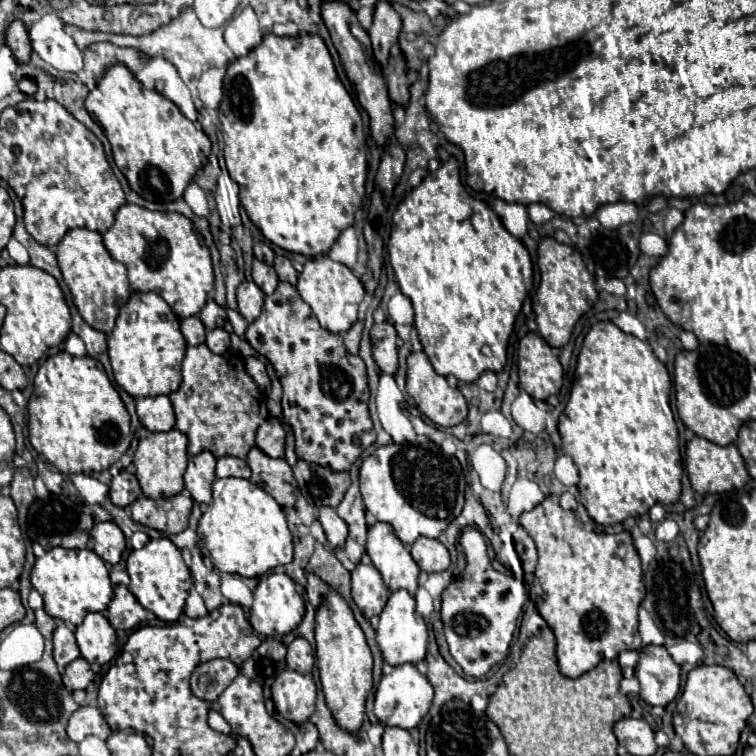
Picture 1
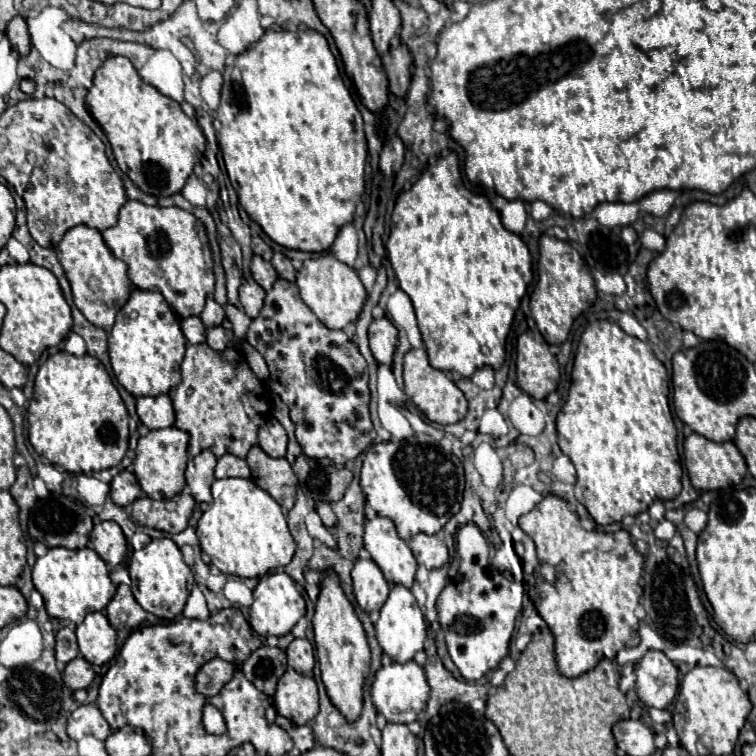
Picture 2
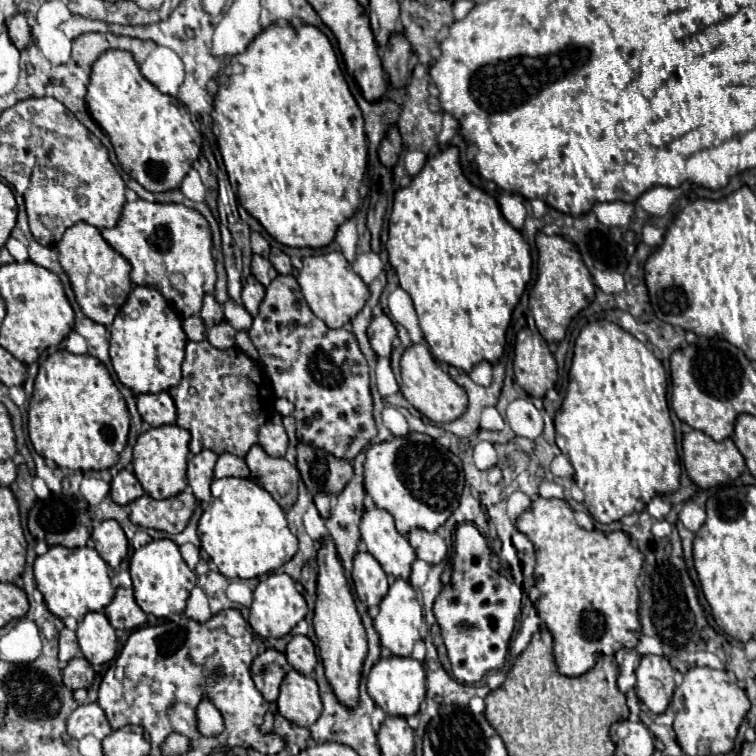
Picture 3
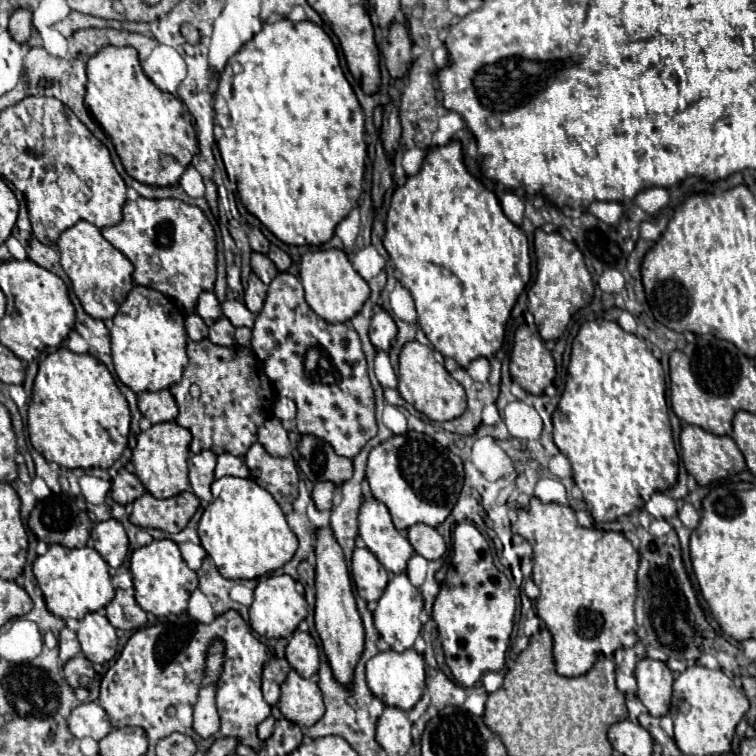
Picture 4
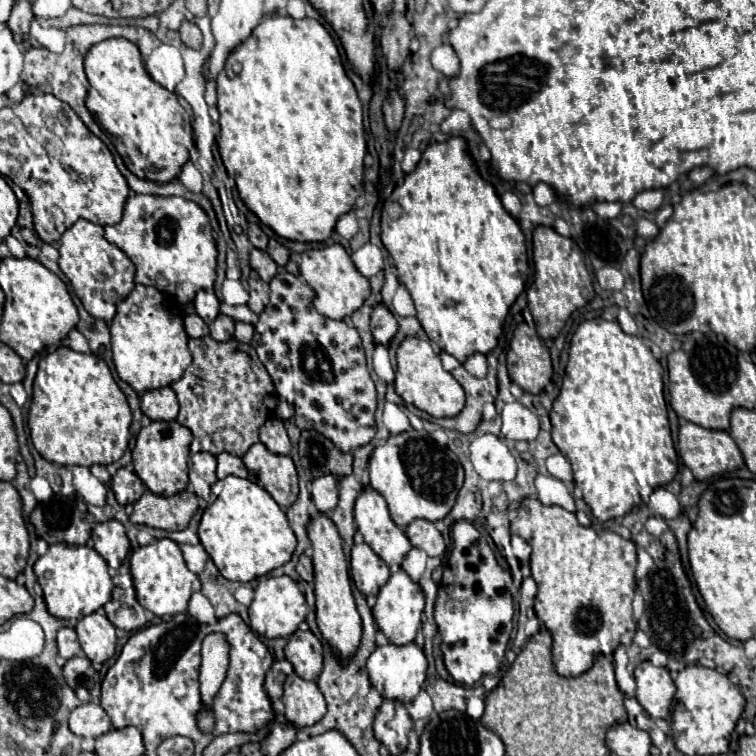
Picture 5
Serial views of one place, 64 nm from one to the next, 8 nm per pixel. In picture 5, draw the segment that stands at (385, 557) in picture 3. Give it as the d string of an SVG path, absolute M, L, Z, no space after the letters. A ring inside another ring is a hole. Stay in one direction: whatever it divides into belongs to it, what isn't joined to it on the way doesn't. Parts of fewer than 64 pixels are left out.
M366 488L356 498L354 518L356 518L358 532L364 536L364 542L388 566L396 568L404 562L406 554L412 550L412 544L406 538L404 530L392 522L386 500L378 492Z

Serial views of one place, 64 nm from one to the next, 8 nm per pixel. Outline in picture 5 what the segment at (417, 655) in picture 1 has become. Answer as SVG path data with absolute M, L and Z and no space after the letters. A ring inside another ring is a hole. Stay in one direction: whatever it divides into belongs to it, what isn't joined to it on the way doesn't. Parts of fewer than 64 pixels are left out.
M398 568L398 570L394 570L390 574L388 582L380 588L378 602L372 608L372 614L374 614L374 620L376 620L378 628L386 634L386 638L388 638L390 644L406 646L406 644L414 642L414 638L416 638L422 610L424 610L424 594L422 594L420 586L414 584L410 580L410 576L402 568Z

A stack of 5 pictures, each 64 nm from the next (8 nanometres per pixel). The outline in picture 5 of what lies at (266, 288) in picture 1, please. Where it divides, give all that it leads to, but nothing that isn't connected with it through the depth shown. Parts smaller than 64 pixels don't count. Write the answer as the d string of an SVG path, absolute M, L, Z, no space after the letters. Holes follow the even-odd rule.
M256 248L250 252L250 266L260 274L260 278L264 282L270 282L274 278L274 274L278 272L276 262L266 252L260 252Z

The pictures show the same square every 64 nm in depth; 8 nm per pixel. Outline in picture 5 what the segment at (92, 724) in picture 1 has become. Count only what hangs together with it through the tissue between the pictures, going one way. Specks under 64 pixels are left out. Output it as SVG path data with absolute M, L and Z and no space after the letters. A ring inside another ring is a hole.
M88 702L78 706L72 714L70 714L70 730L76 736L86 736L86 738L98 738L102 734L106 734L112 728L110 716L106 714L106 710L96 704L96 702Z

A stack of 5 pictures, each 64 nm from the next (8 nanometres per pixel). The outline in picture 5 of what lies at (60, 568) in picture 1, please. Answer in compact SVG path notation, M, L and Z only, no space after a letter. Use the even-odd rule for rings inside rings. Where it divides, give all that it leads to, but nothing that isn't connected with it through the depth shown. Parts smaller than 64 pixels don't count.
M52 544L48 552L36 560L34 574L44 590L48 612L56 618L82 620L84 616L102 608L112 598L114 584L108 574L108 564L94 548L88 546Z

